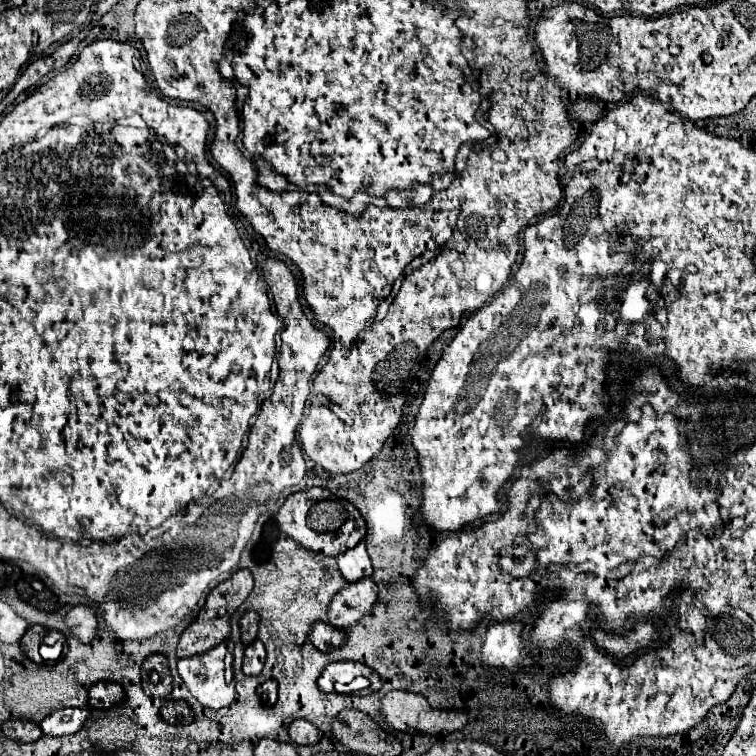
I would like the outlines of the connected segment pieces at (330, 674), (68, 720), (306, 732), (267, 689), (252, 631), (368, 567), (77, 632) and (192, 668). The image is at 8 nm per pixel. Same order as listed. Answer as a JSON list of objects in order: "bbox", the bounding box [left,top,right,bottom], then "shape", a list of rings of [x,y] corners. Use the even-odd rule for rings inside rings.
[{"bbox":[317,661,383,693],"shape":[[[349,661],[349,663],[329,663],[325,667],[325,671],[321,673],[317,685],[319,685],[321,691],[329,693],[329,691],[333,691],[335,683],[345,683],[347,685],[359,675],[365,675],[371,681],[371,689],[373,691],[379,691],[383,687],[381,677],[371,667],[367,667],[363,663],[353,663],[353,661]]]},{"bbox":[39,709,91,737],"shape":[[[59,709],[53,715],[45,717],[39,725],[43,729],[45,735],[51,737],[61,737],[61,735],[69,735],[69,733],[77,733],[79,729],[83,729],[87,717],[91,713],[87,709]]]},{"bbox":[289,719,323,745],"shape":[[[297,719],[289,727],[289,737],[297,745],[313,745],[313,743],[321,741],[323,733],[313,723],[309,723],[305,719]]]},{"bbox":[257,679,277,707],"shape":[[[267,679],[265,683],[261,683],[259,689],[257,689],[257,695],[259,695],[263,705],[267,705],[267,707],[275,705],[275,701],[277,701],[277,681]]]},{"bbox":[241,611,259,645],"shape":[[[247,611],[241,617],[241,641],[243,645],[249,645],[257,639],[257,629],[259,629],[259,617],[253,611]]]},{"bbox":[337,541,373,581],"shape":[[[361,541],[357,547],[345,551],[343,555],[339,555],[337,557],[337,567],[339,567],[341,575],[347,581],[357,581],[357,579],[371,577],[373,565],[371,565],[371,559],[365,551],[365,543]]]},{"bbox":[65,605,97,643],"shape":[[[77,605],[73,607],[69,613],[67,613],[67,619],[65,619],[67,627],[71,629],[71,633],[83,641],[83,643],[91,643],[95,633],[97,633],[97,611],[89,605]]]},{"bbox":[179,643,235,709],"shape":[[[221,643],[201,657],[179,659],[179,675],[203,707],[221,709],[235,699],[235,687],[223,677],[223,659],[227,653],[227,643]]]}]

